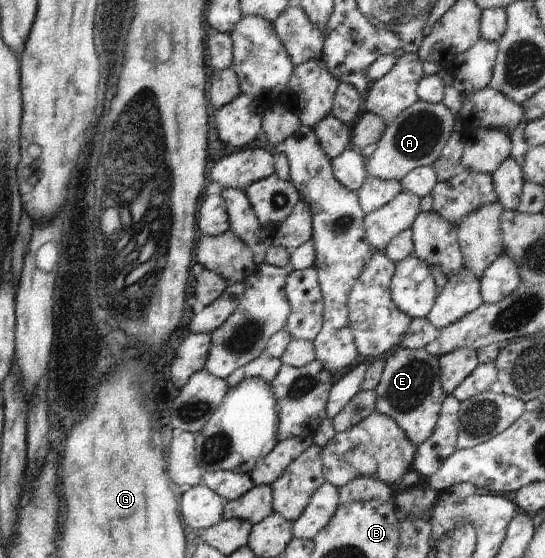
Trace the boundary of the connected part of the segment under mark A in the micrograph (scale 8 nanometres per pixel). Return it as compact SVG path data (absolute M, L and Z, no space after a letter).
M417 100L417 103L393 119L377 141L374 153L365 159L366 175L387 181L401 181L413 169L431 166L439 159L442 149L453 135L454 123L455 114L442 103Z

